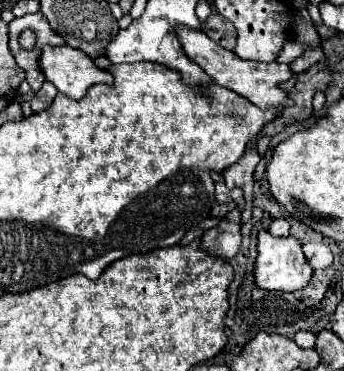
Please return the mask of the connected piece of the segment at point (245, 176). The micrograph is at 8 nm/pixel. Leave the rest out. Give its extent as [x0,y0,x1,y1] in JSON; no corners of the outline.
[223,149,259,223]

